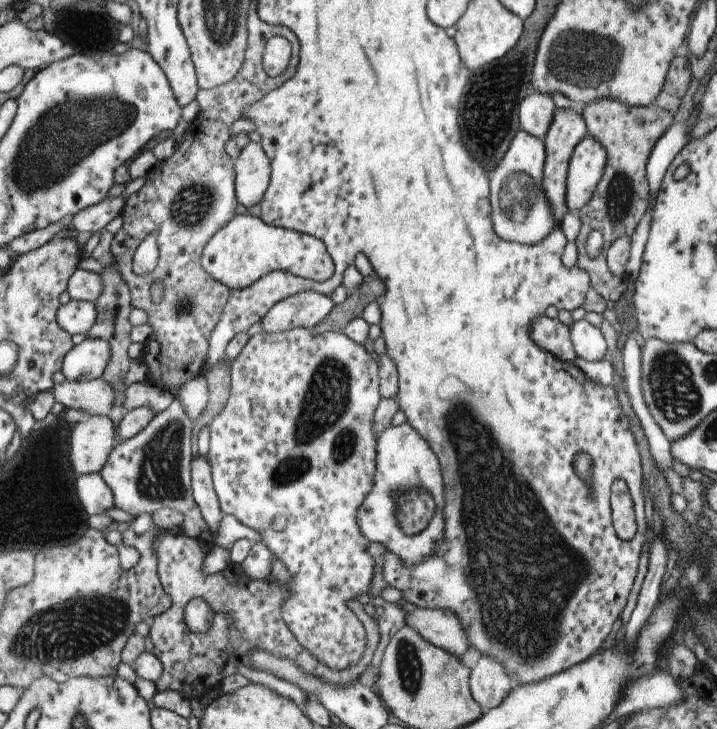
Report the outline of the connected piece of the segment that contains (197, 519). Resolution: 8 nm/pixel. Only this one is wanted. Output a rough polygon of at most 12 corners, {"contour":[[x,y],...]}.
{"contour":[[175,397],[98,474],[115,509],[163,508],[207,531],[190,490],[191,423]]}

